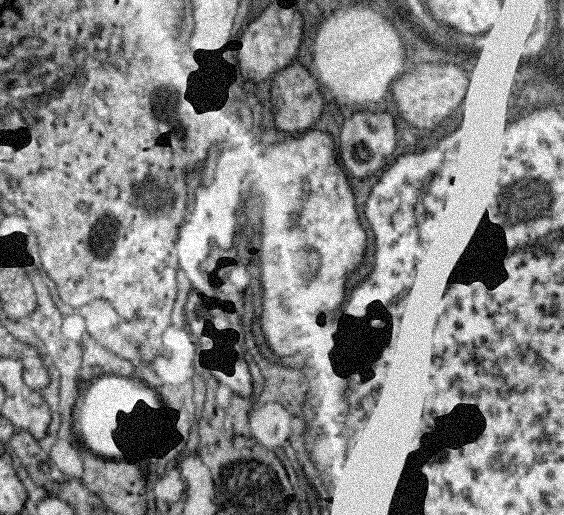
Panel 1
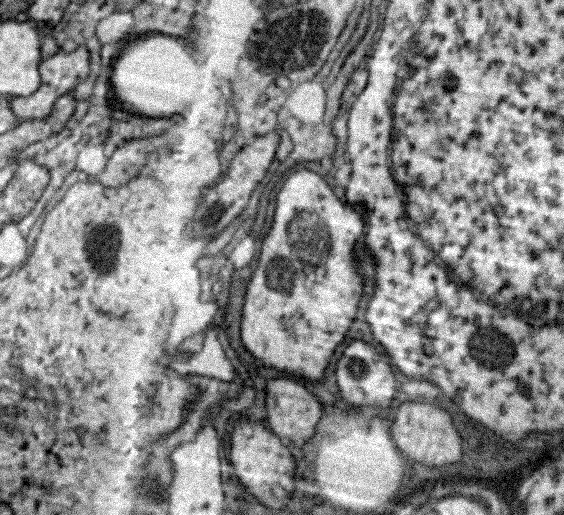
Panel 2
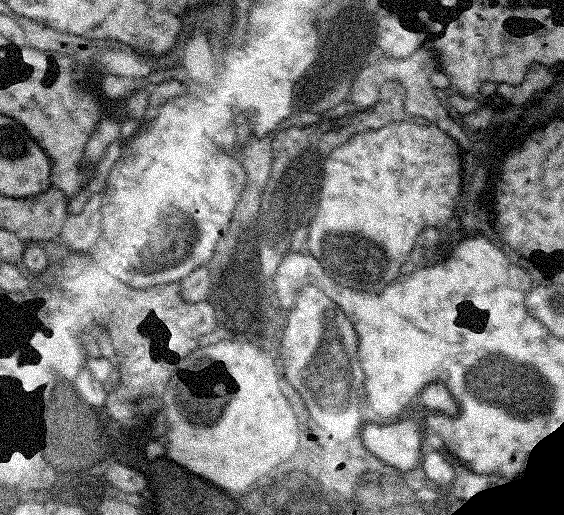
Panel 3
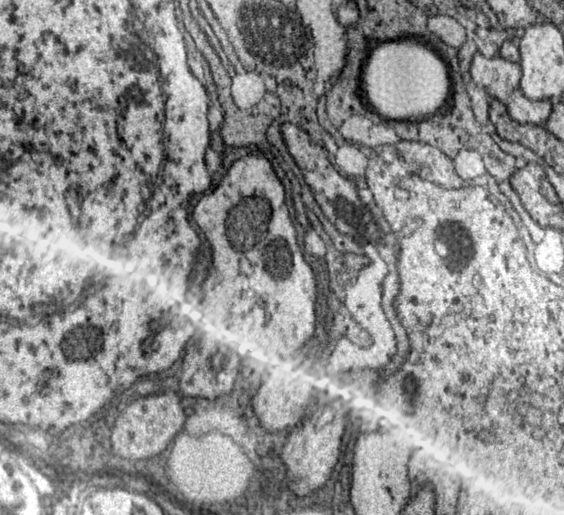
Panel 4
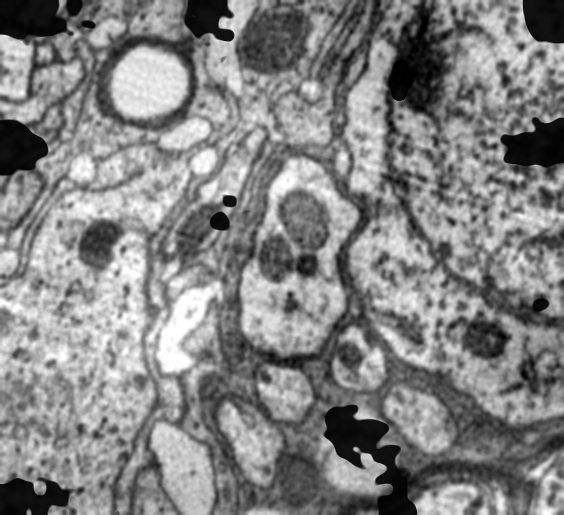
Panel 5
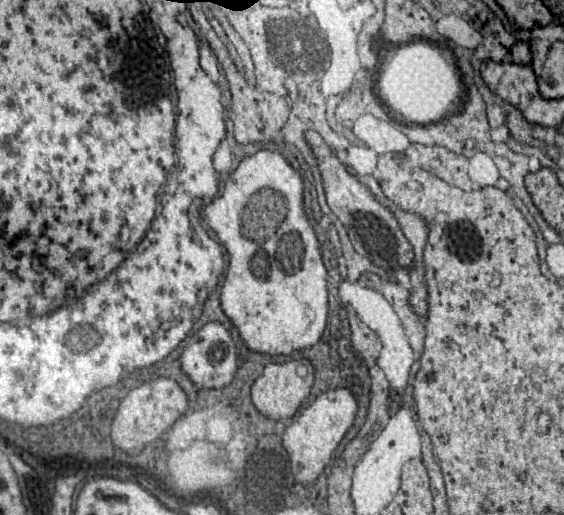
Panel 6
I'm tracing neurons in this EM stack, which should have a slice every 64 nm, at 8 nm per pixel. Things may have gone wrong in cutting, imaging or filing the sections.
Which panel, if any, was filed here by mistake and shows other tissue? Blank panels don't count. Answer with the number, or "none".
3

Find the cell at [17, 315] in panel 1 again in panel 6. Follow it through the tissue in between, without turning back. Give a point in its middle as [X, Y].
[560, 211]

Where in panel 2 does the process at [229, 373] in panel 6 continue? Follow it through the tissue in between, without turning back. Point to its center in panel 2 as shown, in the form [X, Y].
[364, 378]

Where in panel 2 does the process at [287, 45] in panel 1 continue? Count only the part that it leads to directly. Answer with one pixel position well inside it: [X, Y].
[258, 461]

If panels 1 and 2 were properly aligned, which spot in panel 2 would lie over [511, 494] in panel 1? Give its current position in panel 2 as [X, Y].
[530, 55]

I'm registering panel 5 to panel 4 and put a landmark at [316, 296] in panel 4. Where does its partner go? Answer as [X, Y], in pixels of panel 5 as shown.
[239, 299]

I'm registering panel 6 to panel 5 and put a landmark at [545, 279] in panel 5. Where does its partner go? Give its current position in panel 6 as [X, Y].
[18, 279]

